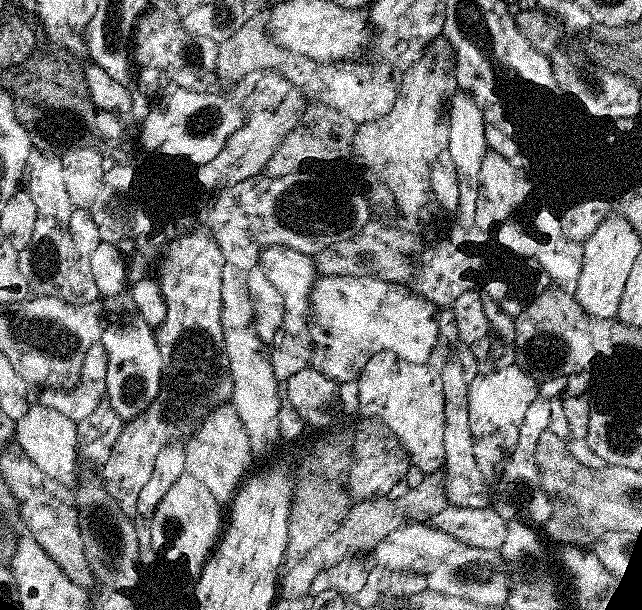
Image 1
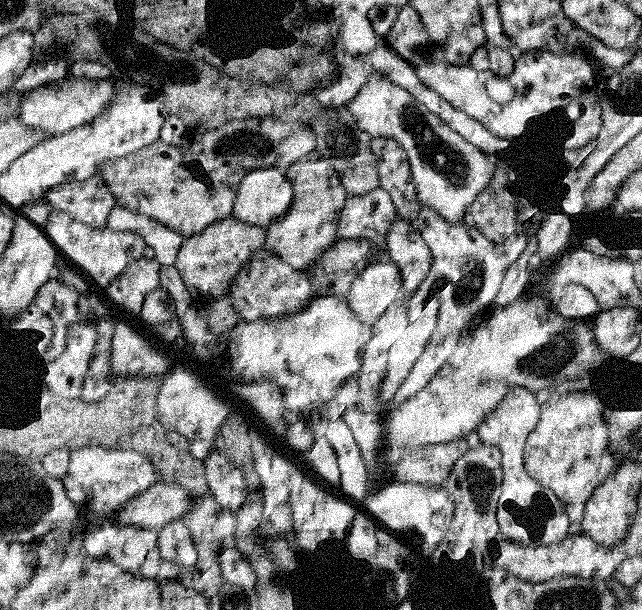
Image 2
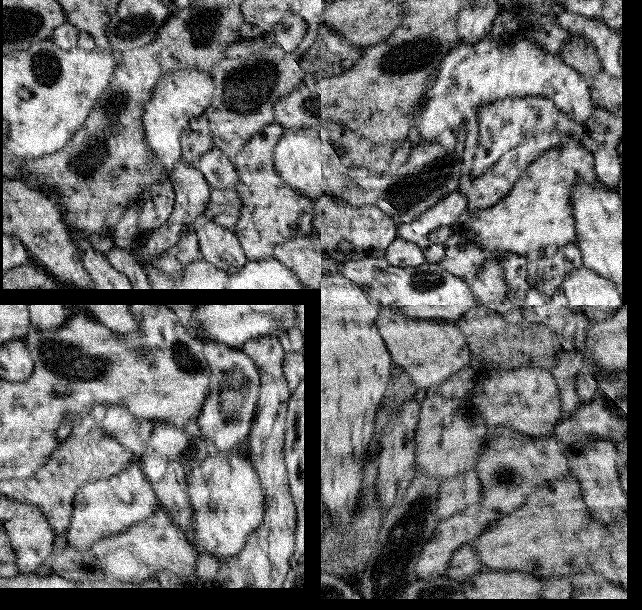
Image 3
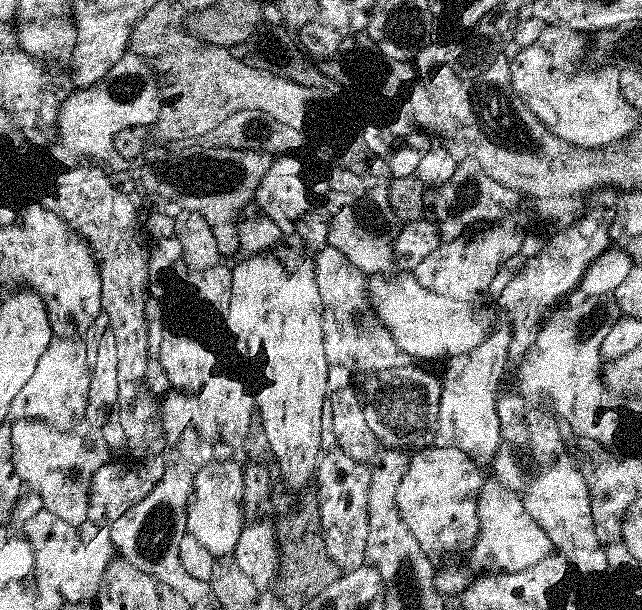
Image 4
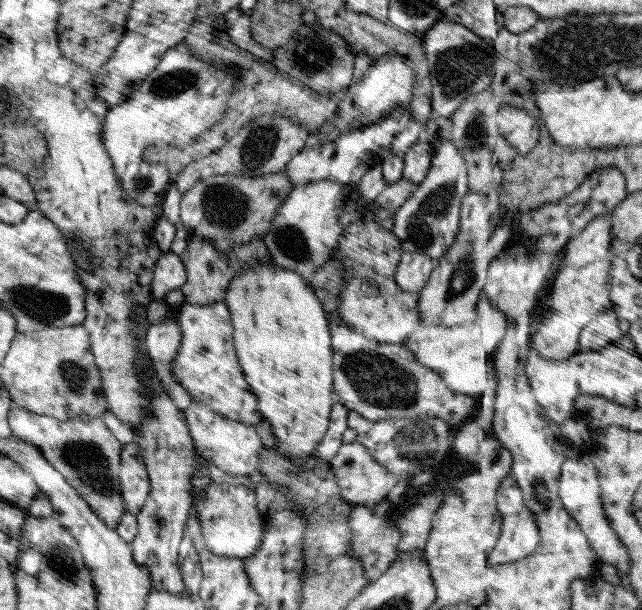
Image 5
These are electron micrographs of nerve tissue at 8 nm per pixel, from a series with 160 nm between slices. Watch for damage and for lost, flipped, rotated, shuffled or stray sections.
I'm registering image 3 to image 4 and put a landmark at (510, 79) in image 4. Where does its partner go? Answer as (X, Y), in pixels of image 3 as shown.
(96, 82)

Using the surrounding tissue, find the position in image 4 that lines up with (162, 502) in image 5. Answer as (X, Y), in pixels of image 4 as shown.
(167, 491)

